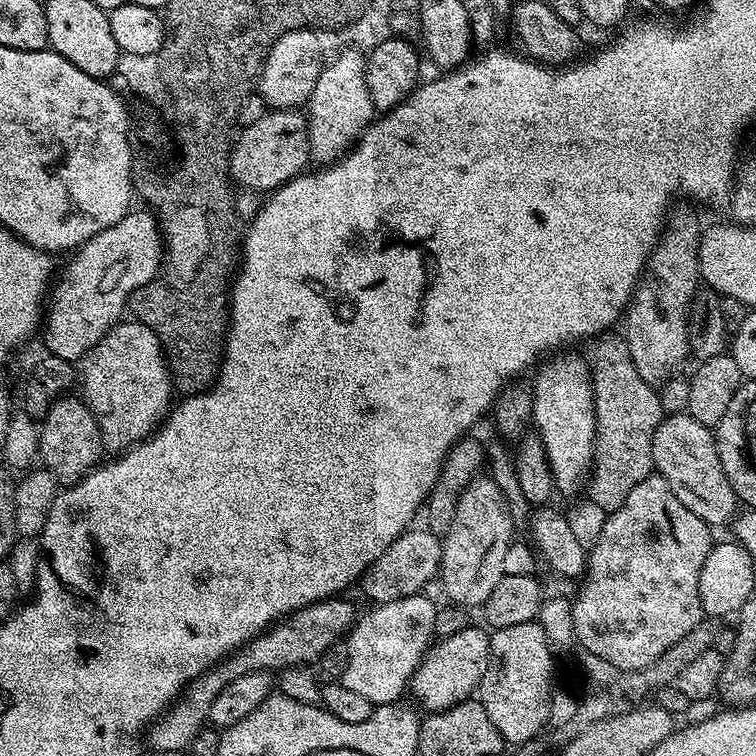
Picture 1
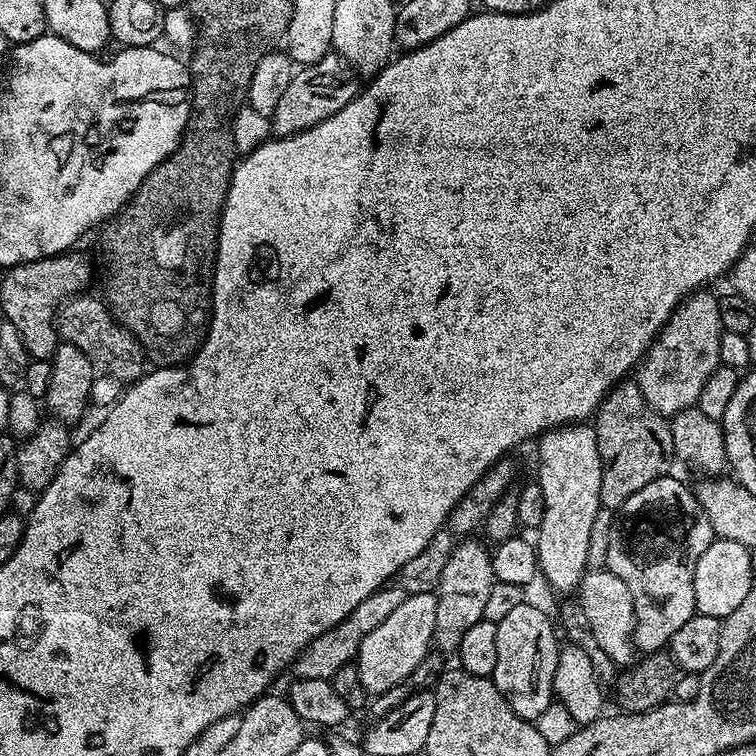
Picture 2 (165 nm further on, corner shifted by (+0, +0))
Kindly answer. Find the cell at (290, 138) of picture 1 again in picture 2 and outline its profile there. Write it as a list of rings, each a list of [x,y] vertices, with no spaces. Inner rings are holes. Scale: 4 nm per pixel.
[[[329,54],[313,64],[305,64],[293,71],[290,86],[286,86],[274,114],[270,117],[270,128],[276,136],[293,136],[342,110],[356,97],[357,73],[339,54]]]

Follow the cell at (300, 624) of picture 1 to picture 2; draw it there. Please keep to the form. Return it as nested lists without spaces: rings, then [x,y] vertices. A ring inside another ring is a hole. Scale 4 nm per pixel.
[[[385,586],[380,591],[370,594],[370,598],[366,598],[366,602],[362,602],[362,606],[358,606],[358,610],[351,612],[345,620],[338,622],[334,630],[326,630],[326,634],[314,638],[314,642],[310,642],[306,650],[300,652],[294,665],[295,675],[301,680],[306,678],[331,680],[334,674],[338,674],[338,670],[342,670],[342,666],[355,661],[366,634],[371,634],[376,627],[382,626],[382,621],[389,614],[394,614],[398,606],[402,606],[405,595],[404,589],[399,586]]]

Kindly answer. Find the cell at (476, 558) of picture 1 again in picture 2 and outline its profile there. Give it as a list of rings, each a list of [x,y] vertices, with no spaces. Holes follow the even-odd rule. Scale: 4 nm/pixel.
[[[468,538],[453,547],[452,554],[443,567],[442,578],[436,591],[438,607],[433,643],[439,651],[446,654],[457,651],[466,631],[484,619],[490,587],[496,581],[491,551],[474,540],[476,539]]]

